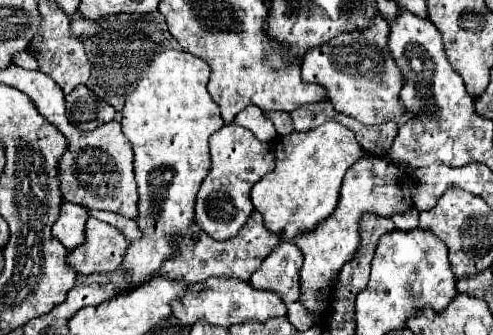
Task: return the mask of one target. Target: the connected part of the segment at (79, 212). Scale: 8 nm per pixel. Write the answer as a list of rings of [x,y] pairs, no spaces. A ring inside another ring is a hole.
[[[62,202],[60,218],[52,226],[52,234],[68,248],[76,248],[84,240],[84,224],[88,220],[86,208],[74,206],[70,202]]]

